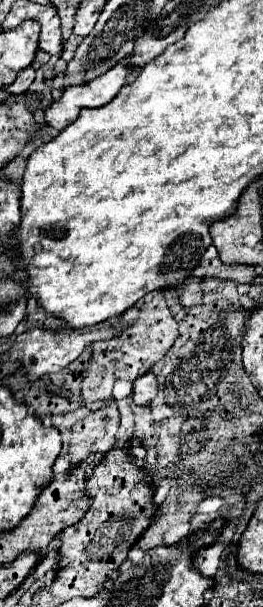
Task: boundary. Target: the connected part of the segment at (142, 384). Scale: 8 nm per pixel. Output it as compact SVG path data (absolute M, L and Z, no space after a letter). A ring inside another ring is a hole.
M145 373L143 377L133 381L133 393L131 399L135 401L135 405L147 405L153 397L157 395L157 381L153 373Z

